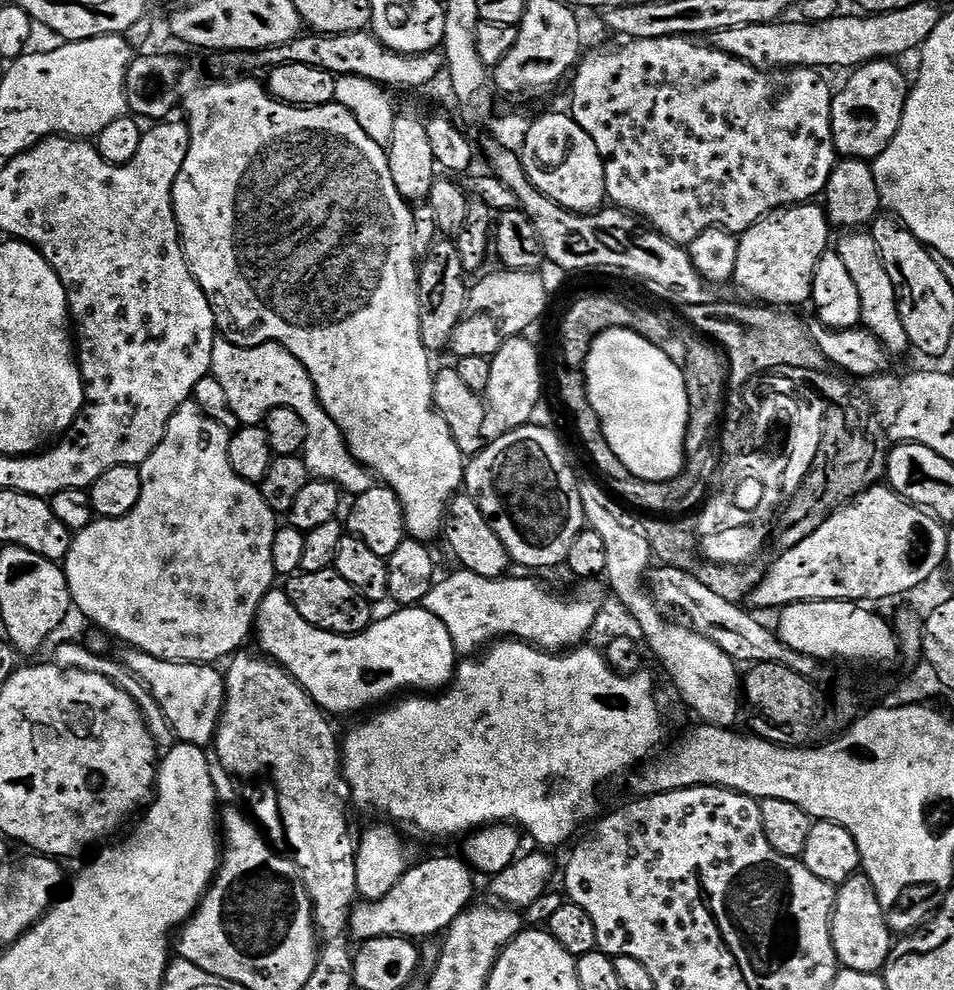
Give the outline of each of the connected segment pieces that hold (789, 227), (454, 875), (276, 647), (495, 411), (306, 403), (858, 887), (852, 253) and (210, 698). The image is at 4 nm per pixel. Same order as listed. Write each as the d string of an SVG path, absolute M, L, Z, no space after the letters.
M819 203L794 204L771 212L739 237L734 284L764 306L807 305L812 299L814 270L830 248L828 232L828 213Z
M459 855L457 856L432 856L421 864L413 863L403 878L390 890L390 894L386 894L380 900L357 903L352 910L350 925L354 936L356 932L357 941L363 942L383 936L402 936L406 940L421 942L420 940L426 939L427 936L439 937L447 932L448 927L473 903L472 895L476 892L477 877L473 869Z
M273 590L262 598L254 632L260 635L259 651L283 666L310 693L313 702L333 717L363 713L409 690L416 694L443 690L452 683L458 667L450 630L423 606L401 607L393 616L379 617L357 636L339 636L310 626L294 610L287 591Z
M524 336L507 340L491 357L490 386L486 393L486 423L482 426L485 441L491 442L524 427L533 419L540 404L540 356Z
M218 338L212 347L210 375L218 378L218 383L230 402L230 410L234 410L241 425L263 425L270 410L275 408L294 410L308 427L307 455L321 456L324 459L325 466L333 472L330 479L341 493L348 495L349 492L349 497L355 498L374 487L373 473L353 458L339 426L334 422L334 418L330 418L330 414L326 414L306 366L302 366L302 362L298 362L298 358L294 358L294 354L287 352L281 344L243 348Z
M851 876L836 888L836 904L832 907L832 941L837 961L850 970L879 973L887 962L894 933L888 926L888 919L884 917L878 894L868 876Z
M852 230L840 241L835 241L834 251L842 258L850 278L854 278L854 286L858 286L858 294L862 297L861 325L878 338L878 342L889 354L909 351L906 338L906 326L902 326L902 314L898 314L896 287L890 282L890 274L886 274L886 266L882 262L882 254L878 254L878 242L874 242L871 231Z
M125 647L123 649L124 653L119 654L118 660L121 664L124 665L125 668L129 668L134 675L138 676L140 680L147 686L150 690L150 694L154 694L154 698L158 702L158 706L162 706L162 714L166 714L166 722L170 722L170 726L172 727L173 732L176 734L177 741L181 744L193 744L194 746L198 746L199 748L207 749L209 745L215 741L216 738L216 726L220 719L220 713L224 710L224 676L222 675L221 669L219 672L219 667L210 665L210 664L175 664L174 662L170 662L169 660L159 660L158 658L154 658L150 654L146 654L145 652L139 652L137 648L129 648Z

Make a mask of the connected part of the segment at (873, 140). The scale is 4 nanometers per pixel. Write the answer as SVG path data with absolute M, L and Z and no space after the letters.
M872 60L851 73L848 85L832 97L832 133L834 146L841 157L874 162L890 146L902 122L908 101L910 80L904 77L899 63Z

